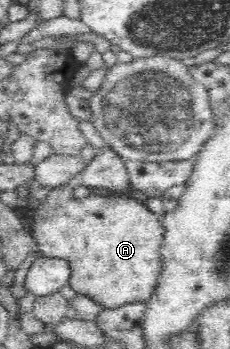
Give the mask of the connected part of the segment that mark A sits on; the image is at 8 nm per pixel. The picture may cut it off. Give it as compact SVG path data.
M60 187L50 189L46 199L36 203L34 210L31 232L36 248L45 257L60 257L69 261L72 269L69 283L77 294L89 296L109 308L124 303L144 302L150 296L160 270L159 246L164 227L162 220L149 209L146 202L129 195L114 195L111 191L105 195L92 192L75 198Z

